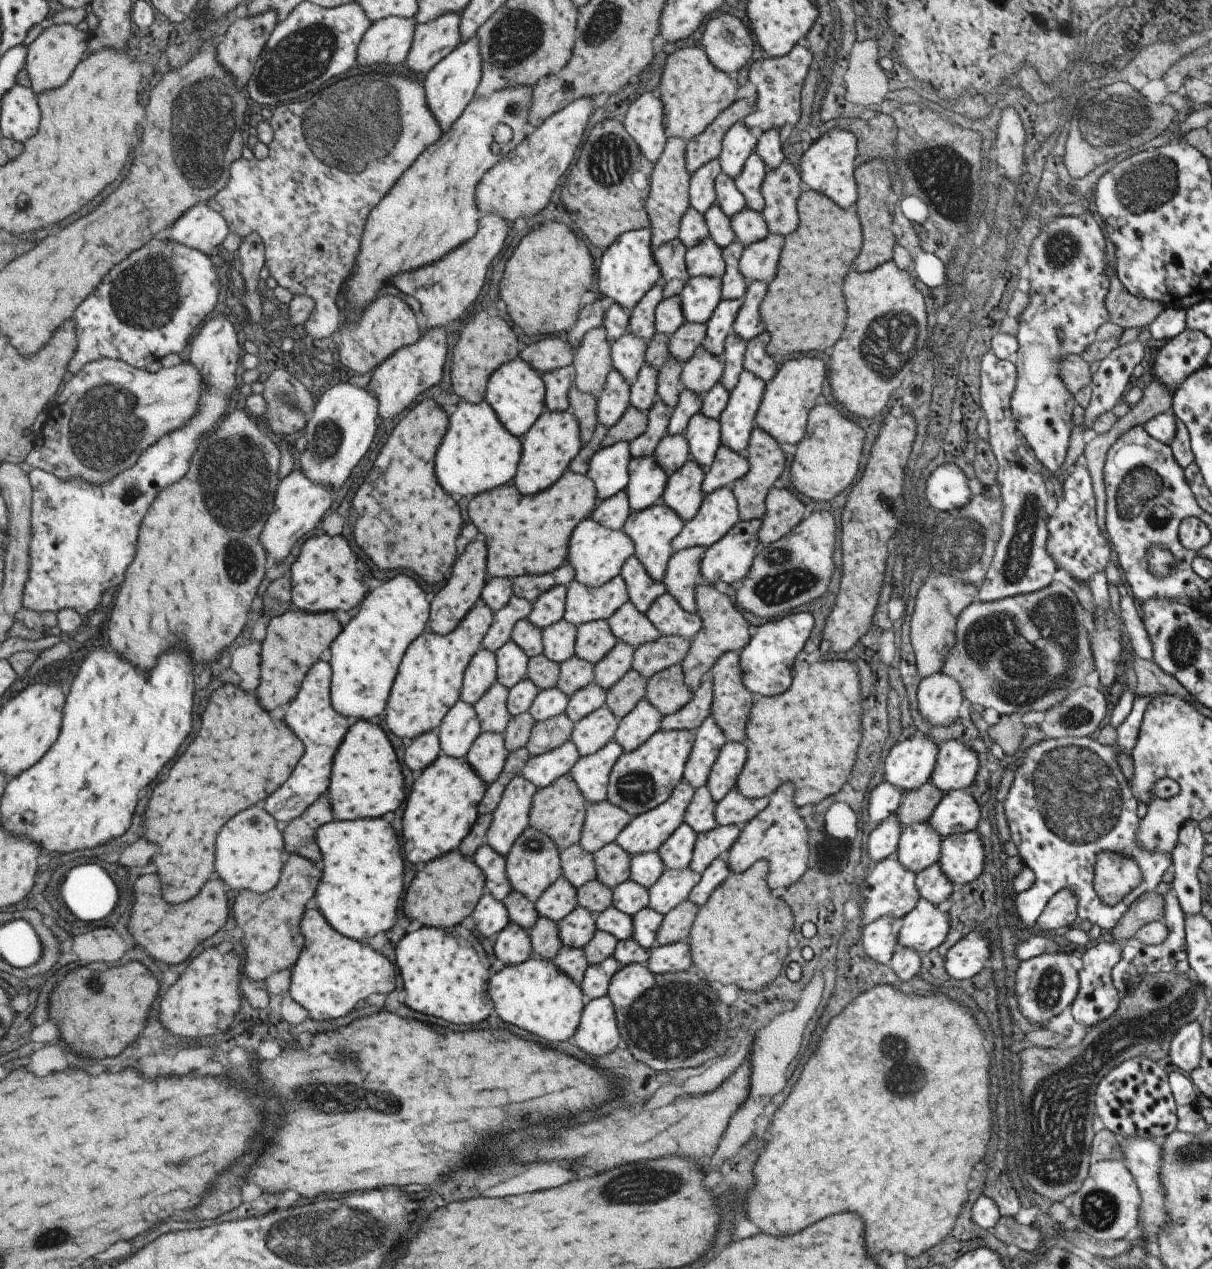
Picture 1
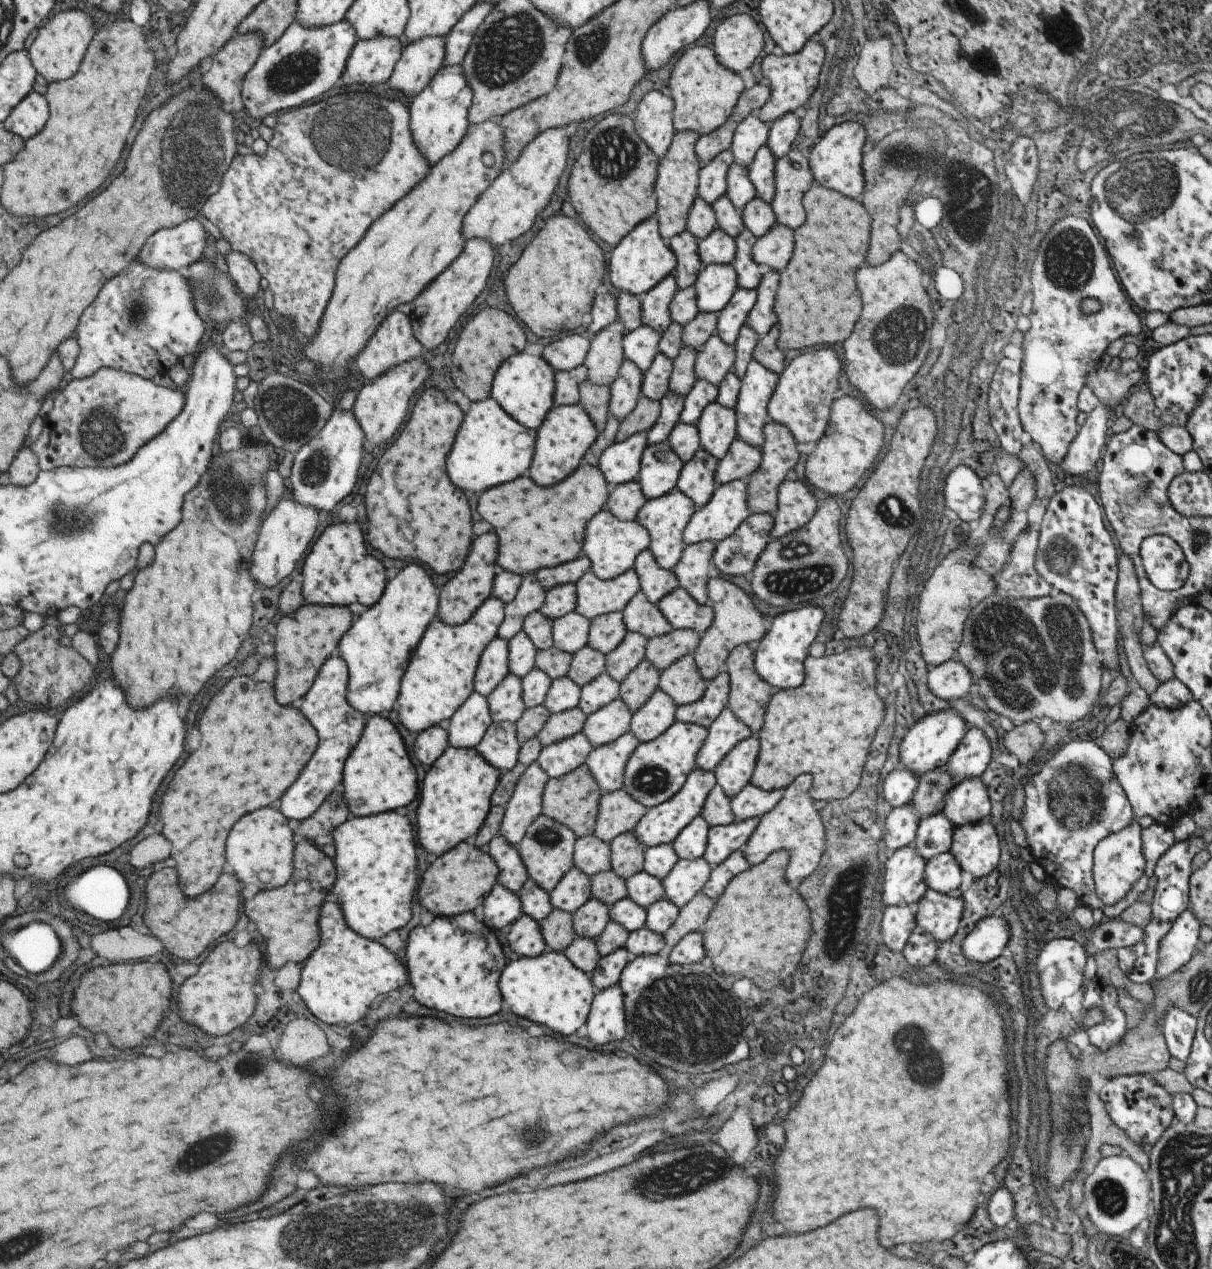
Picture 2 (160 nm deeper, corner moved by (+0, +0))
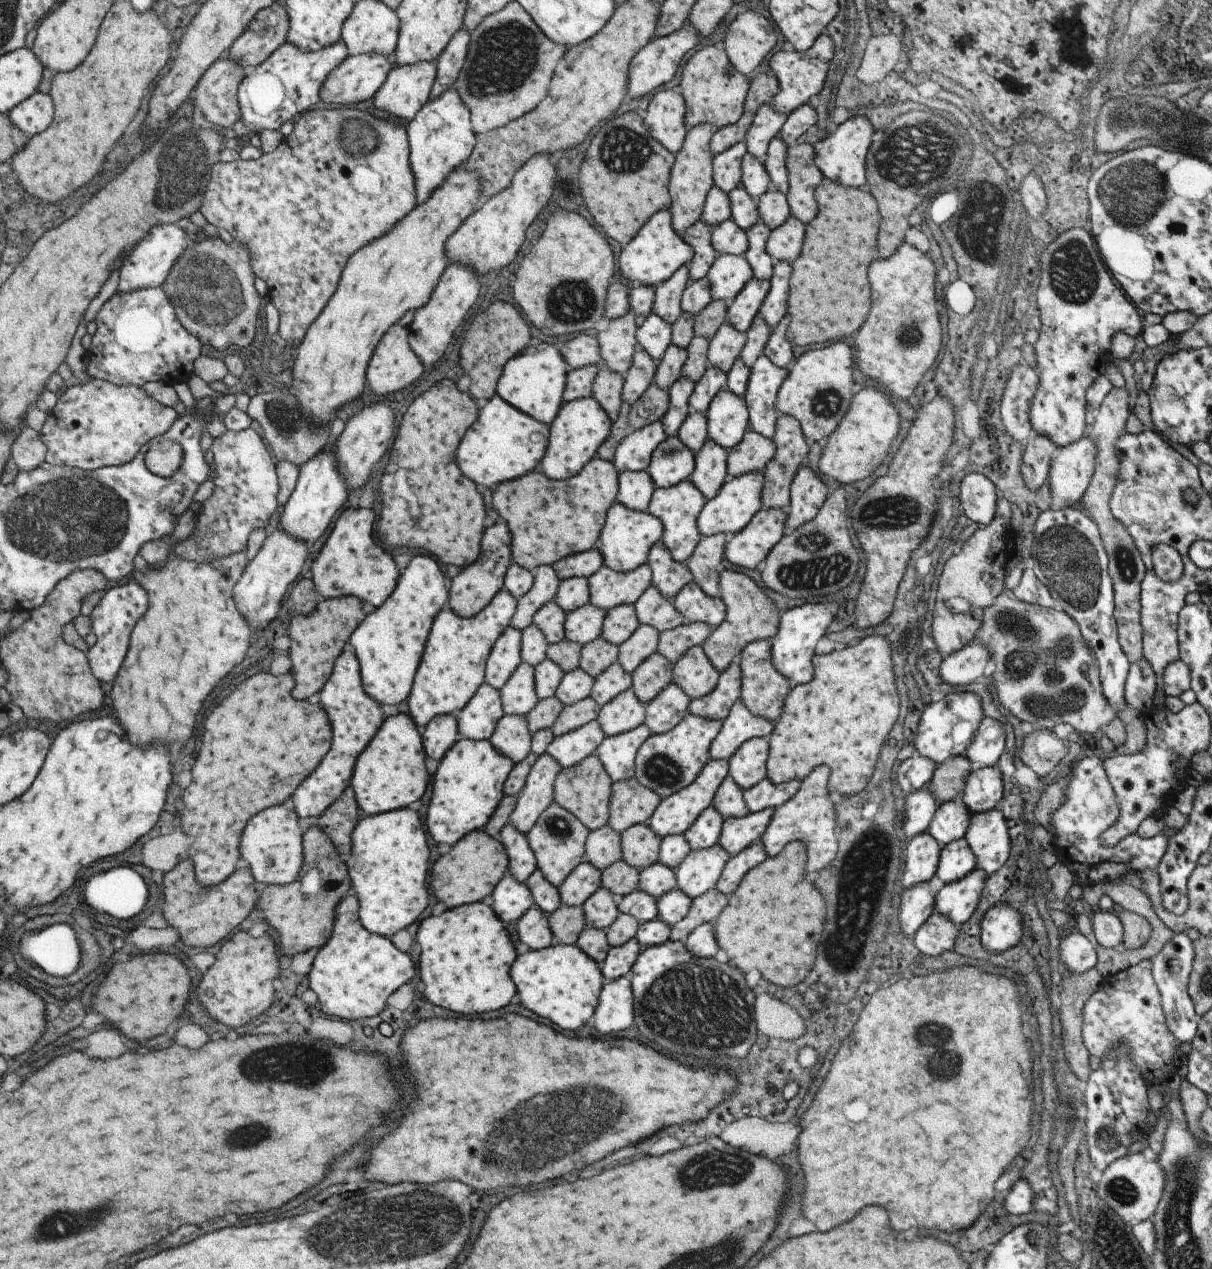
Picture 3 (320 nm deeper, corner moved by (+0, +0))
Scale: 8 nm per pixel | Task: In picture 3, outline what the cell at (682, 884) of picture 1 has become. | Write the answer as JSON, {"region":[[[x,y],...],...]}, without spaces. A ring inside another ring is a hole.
{"region":[[[717,843],[706,849],[690,850],[674,869],[676,887],[689,898],[713,889],[729,857]]]}

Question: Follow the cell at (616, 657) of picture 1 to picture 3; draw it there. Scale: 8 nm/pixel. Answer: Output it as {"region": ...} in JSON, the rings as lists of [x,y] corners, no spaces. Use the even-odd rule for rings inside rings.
{"region":[[[639,625],[627,640],[618,646],[616,661],[632,673],[643,660],[656,652],[658,645],[658,630],[649,625]]]}

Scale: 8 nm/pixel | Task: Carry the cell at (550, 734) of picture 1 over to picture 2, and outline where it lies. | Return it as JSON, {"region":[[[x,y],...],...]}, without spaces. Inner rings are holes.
{"region":[[[577,707],[558,713],[551,713],[547,722],[535,737],[539,739],[543,747],[554,742],[559,742],[581,731],[585,719],[586,714]]]}

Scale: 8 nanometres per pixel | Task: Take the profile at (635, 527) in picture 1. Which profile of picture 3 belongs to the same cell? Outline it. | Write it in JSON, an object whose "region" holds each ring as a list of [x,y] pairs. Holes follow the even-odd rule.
{"region":[[[687,479],[667,488],[657,487],[652,492],[646,511],[662,522],[664,531],[660,541],[670,552],[673,560],[685,562],[702,537],[696,527],[696,518],[705,501],[704,494]]]}

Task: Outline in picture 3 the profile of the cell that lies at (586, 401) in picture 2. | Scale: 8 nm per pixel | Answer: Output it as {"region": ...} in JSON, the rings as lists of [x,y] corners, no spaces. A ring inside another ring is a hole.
{"region":[[[601,364],[592,384],[592,397],[613,422],[622,403],[621,391],[624,377]]]}

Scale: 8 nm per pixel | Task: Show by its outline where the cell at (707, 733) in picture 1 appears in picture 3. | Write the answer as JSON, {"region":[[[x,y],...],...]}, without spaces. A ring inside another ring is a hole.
{"region":[[[736,700],[722,720],[717,736],[709,745],[710,758],[727,760],[747,739],[767,738],[773,723],[769,719],[751,714],[741,701]]]}

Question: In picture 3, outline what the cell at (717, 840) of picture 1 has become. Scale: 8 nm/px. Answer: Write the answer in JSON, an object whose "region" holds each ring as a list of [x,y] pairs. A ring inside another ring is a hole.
{"region":[[[766,808],[754,813],[747,813],[742,817],[725,817],[717,844],[721,845],[729,856],[737,854],[746,846],[759,840],[773,811],[771,808]]]}

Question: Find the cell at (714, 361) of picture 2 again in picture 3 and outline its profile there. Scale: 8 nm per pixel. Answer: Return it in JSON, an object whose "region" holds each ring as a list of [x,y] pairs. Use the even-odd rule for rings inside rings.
{"region":[[[724,321],[708,342],[706,357],[709,364],[726,373],[732,367],[733,361],[739,357],[745,341],[744,332],[739,332]]]}

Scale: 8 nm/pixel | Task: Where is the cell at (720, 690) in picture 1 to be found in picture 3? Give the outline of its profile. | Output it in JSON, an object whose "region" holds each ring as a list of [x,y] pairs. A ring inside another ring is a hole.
{"region":[[[757,639],[746,644],[736,659],[741,673],[740,698],[747,710],[758,717],[775,722],[780,717],[784,698],[791,690],[791,682],[774,669],[770,661],[769,640]]]}

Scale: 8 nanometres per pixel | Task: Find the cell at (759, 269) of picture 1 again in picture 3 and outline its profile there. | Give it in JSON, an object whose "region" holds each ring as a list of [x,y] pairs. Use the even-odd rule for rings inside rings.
{"region":[[[793,217],[770,230],[765,242],[765,254],[774,261],[791,262],[801,248],[805,225]]]}

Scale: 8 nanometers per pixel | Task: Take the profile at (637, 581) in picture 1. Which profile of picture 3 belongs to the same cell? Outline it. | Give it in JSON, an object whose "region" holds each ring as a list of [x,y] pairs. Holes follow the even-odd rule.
{"region":[[[660,540],[649,549],[645,564],[652,572],[650,584],[666,599],[671,600],[678,590],[693,581],[686,563],[673,560]]]}

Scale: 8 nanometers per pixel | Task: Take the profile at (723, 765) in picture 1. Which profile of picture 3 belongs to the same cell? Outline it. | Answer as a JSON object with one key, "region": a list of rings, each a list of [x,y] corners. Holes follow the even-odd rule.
{"region":[[[753,737],[747,739],[727,759],[728,775],[744,791],[766,777],[767,757],[767,738]]]}

